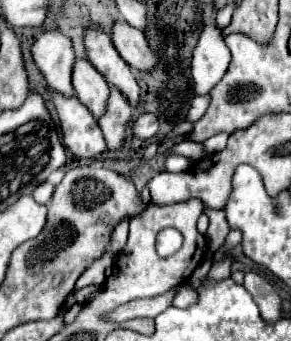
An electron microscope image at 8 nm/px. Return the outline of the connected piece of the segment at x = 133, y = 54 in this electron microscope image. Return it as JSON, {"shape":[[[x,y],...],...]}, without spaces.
{"shape":[[[114,21],[112,25],[112,43],[120,57],[138,71],[148,71],[156,65],[156,57],[152,55],[144,33],[126,21]]]}

